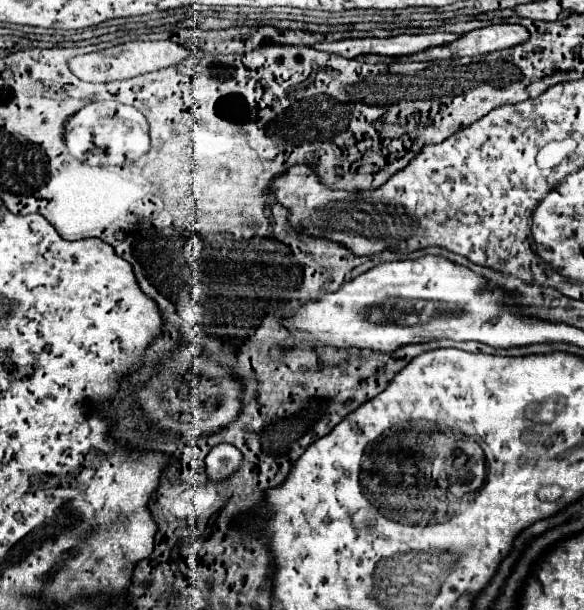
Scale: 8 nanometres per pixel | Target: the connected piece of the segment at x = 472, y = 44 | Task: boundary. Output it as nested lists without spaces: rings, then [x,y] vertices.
[[[497,23],[483,29],[475,29],[471,33],[465,33],[457,41],[449,43],[455,57],[477,57],[487,55],[499,49],[509,49],[527,39],[527,29],[521,25],[509,25],[509,23]]]

